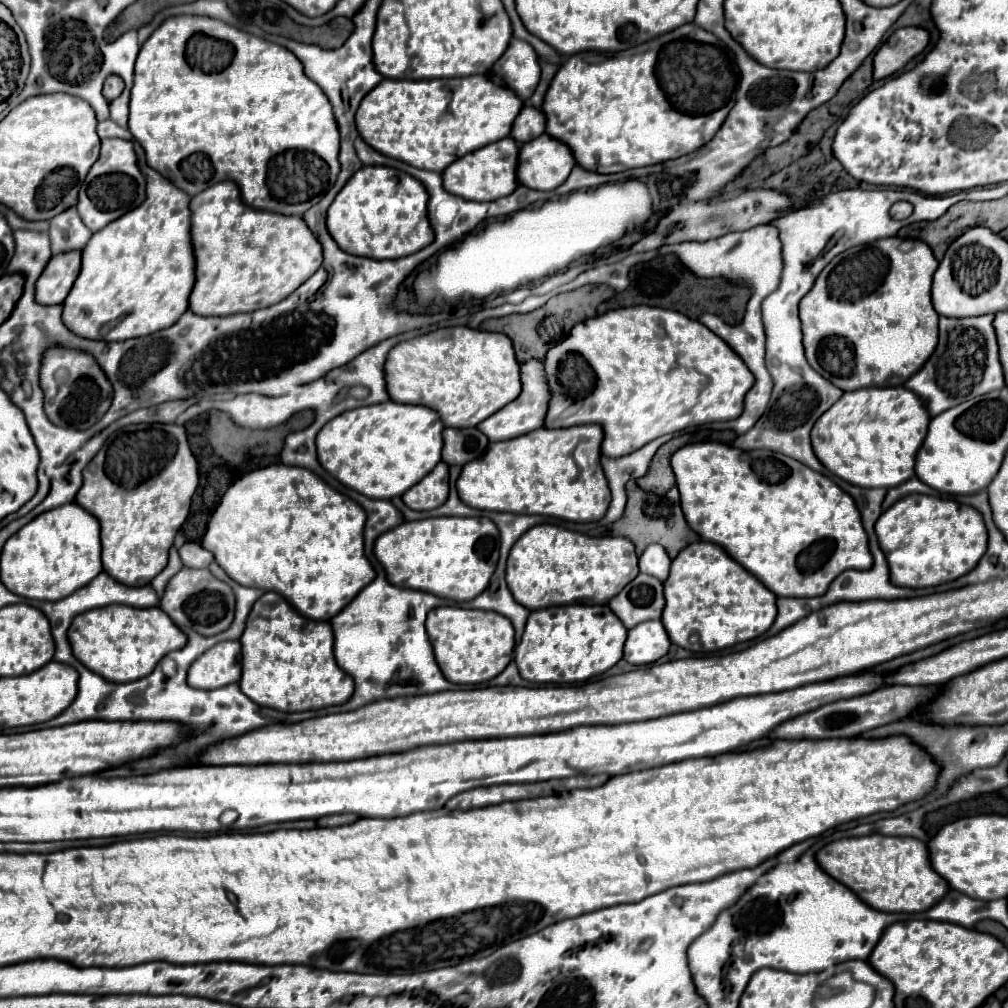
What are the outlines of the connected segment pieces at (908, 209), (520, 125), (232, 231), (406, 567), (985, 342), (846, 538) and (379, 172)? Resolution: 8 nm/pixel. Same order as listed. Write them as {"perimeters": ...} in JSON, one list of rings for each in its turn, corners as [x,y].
{"perimeters":[[[[897,202],[891,206],[891,216],[895,220],[907,218],[907,216],[911,216],[911,212],[913,212],[913,204],[909,204],[909,202]]],[[[525,106],[519,116],[513,122],[513,130],[511,136],[525,144],[537,136],[541,136],[545,132],[545,114],[541,108],[533,108],[533,106]]],[[[219,182],[191,198],[191,238],[195,248],[195,286],[189,296],[189,308],[201,316],[229,316],[253,312],[287,298],[297,290],[323,262],[323,246],[305,226],[301,216],[283,216],[245,206],[235,182]]],[[[425,518],[403,522],[381,534],[375,556],[385,566],[389,582],[425,590],[455,602],[473,600],[487,586],[499,560],[499,530],[489,518]]],[[[993,314],[973,318],[939,318],[939,344],[925,366],[913,374],[905,388],[913,390],[931,416],[937,416],[969,398],[1001,390],[1005,386],[1003,368],[997,354],[997,340],[993,332]]],[[[699,442],[677,450],[671,466],[691,530],[719,544],[775,596],[821,596],[843,570],[873,566],[853,498],[831,478],[793,458],[783,460],[767,450],[745,452],[721,442]]],[[[363,166],[349,178],[327,212],[327,228],[341,250],[375,260],[401,258],[433,242],[427,220],[427,190],[419,180],[387,166]]]]}

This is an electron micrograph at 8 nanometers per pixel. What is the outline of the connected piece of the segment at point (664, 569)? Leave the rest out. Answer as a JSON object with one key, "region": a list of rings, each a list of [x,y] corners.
{"region":[[[659,544],[647,546],[647,550],[639,558],[639,570],[643,574],[659,578],[661,582],[669,576],[669,566],[671,566],[671,558],[667,556],[665,548]]]}

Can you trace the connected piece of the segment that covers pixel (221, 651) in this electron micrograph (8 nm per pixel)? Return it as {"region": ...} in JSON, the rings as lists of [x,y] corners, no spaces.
{"region":[[[227,640],[215,644],[203,656],[199,656],[187,676],[187,684],[193,688],[215,690],[225,684],[239,682],[241,678],[241,644],[239,640]]]}

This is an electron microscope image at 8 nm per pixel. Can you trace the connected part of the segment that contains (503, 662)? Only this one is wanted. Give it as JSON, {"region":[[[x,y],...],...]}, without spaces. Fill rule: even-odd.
{"region":[[[439,606],[427,614],[425,622],[435,660],[453,684],[481,684],[505,670],[513,658],[515,632],[503,614],[487,610],[465,610],[455,606]]]}

